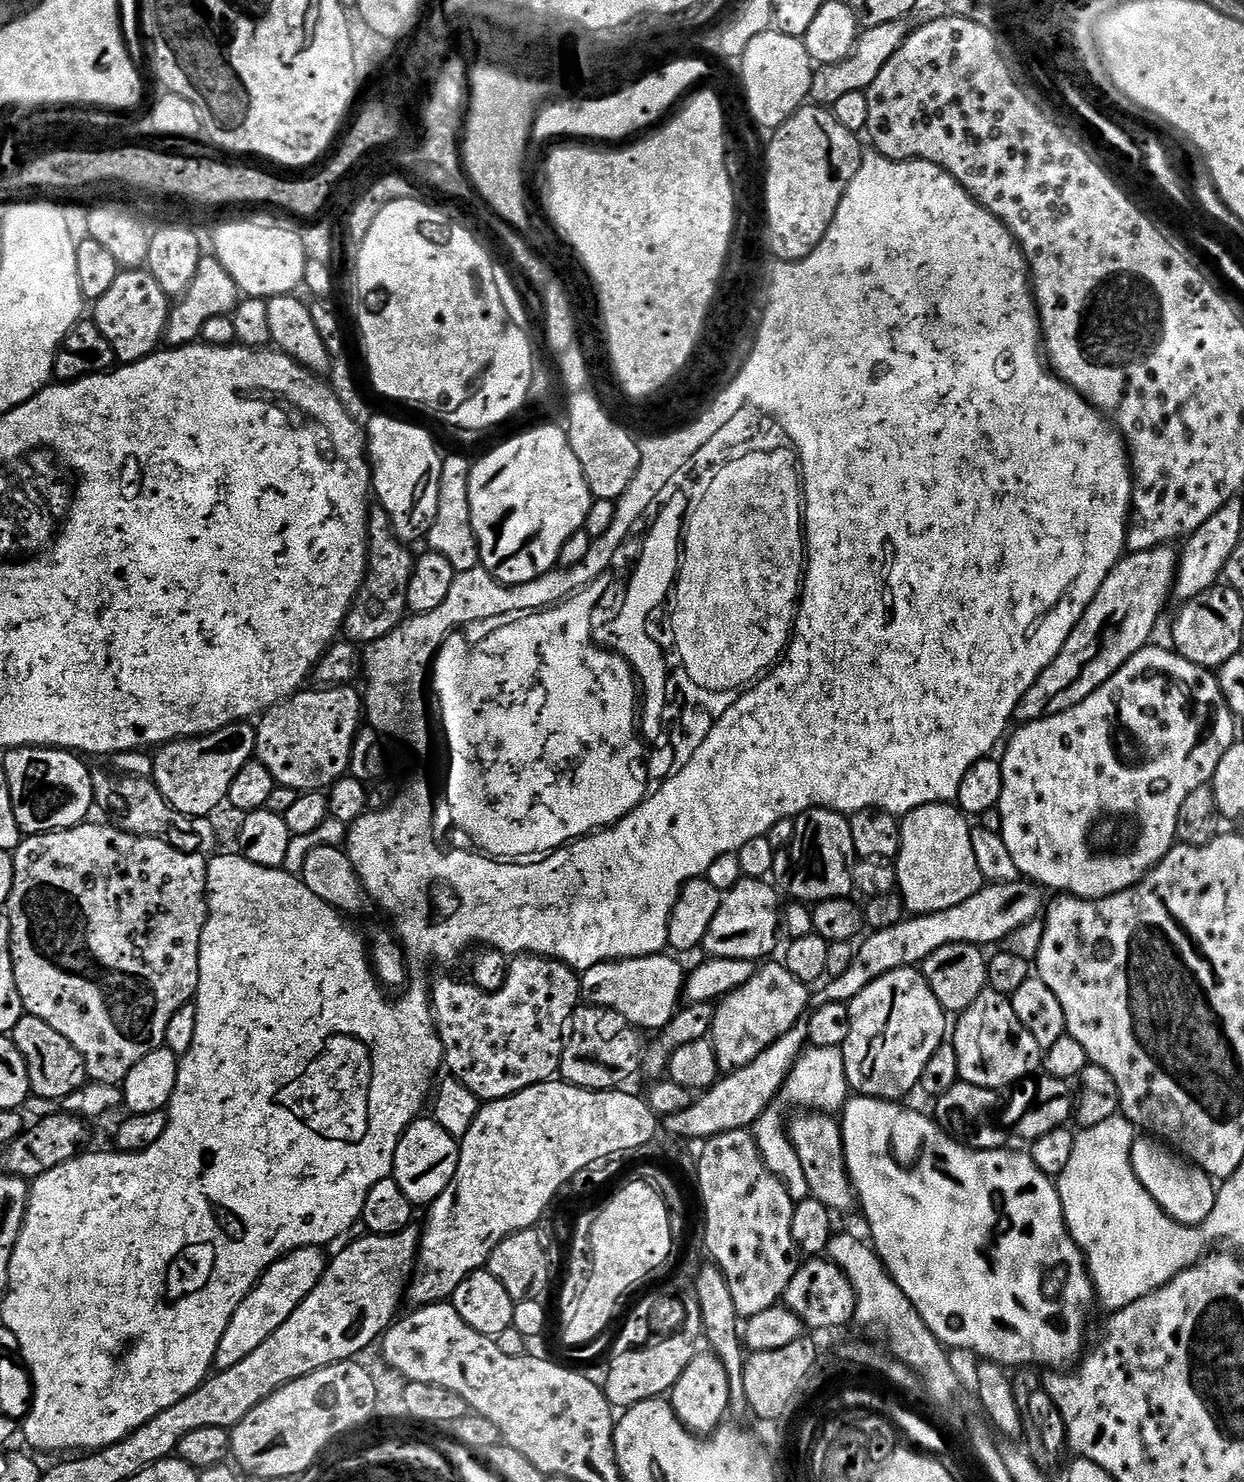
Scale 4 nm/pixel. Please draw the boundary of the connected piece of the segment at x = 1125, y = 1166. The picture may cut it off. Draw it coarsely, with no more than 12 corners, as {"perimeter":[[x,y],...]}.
{"perimeter":[[1123,1114],[1075,1133],[1064,1225],[1125,1308],[1209,1251],[1150,1198]]}

